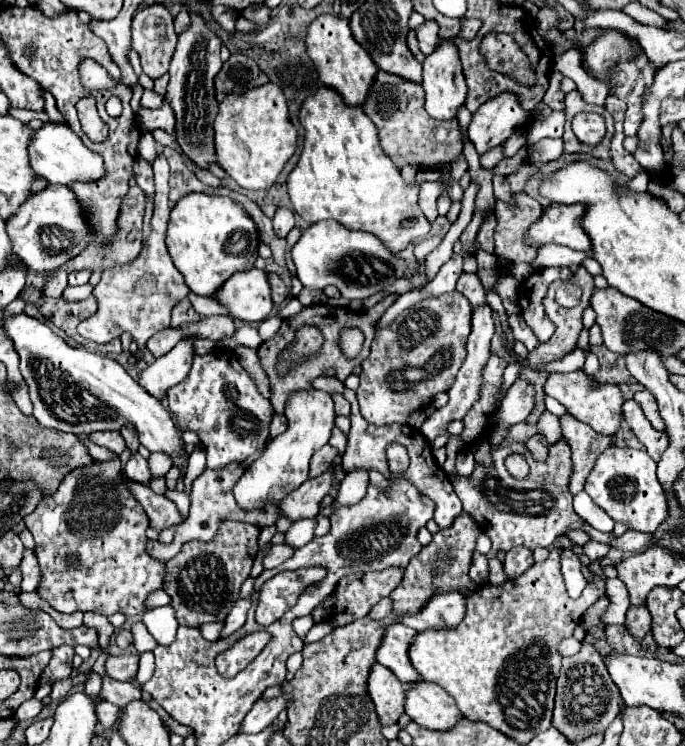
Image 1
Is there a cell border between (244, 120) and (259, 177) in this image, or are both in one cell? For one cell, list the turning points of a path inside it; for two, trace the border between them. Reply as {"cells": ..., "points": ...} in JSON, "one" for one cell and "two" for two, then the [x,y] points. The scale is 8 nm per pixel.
{"cells":"one","points":[[242,131],[255,155]]}

